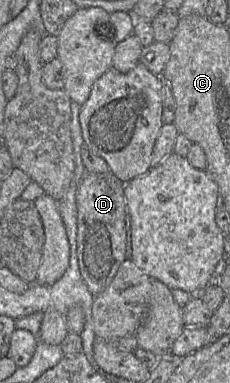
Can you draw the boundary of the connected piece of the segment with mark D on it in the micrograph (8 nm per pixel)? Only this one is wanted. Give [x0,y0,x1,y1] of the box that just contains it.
[77,171,127,296]

